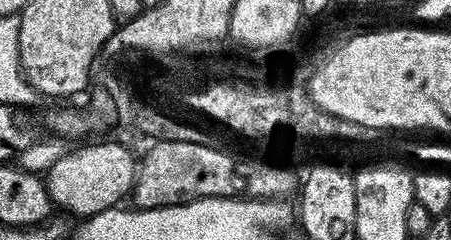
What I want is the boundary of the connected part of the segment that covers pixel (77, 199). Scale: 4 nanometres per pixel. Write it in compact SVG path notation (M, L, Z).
M100 141L81 149L69 148L47 171L48 194L57 210L65 209L60 211L73 213L76 219L93 217L98 211L117 208L123 202L120 200L131 194L132 186L136 184L137 168L137 154L132 154L116 141Z

